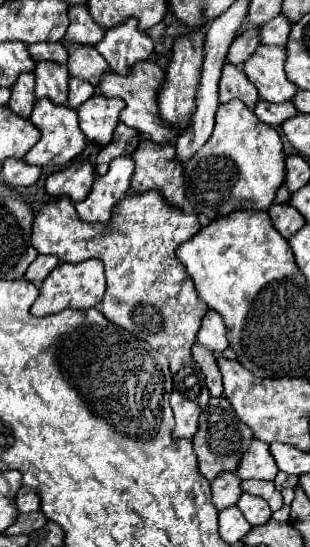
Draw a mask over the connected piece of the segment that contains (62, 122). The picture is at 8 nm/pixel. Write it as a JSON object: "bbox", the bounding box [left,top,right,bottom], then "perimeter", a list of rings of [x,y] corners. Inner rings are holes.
{"bbox":[24,98,86,166],"perimeter":[[[46,98],[36,100],[34,110],[30,120],[40,128],[40,140],[28,150],[28,154],[24,156],[26,164],[36,164],[36,166],[64,166],[70,160],[74,160],[84,148],[86,148],[86,136],[80,132],[78,128],[78,116],[72,108],[68,106],[60,106],[60,104],[52,104]]]}

